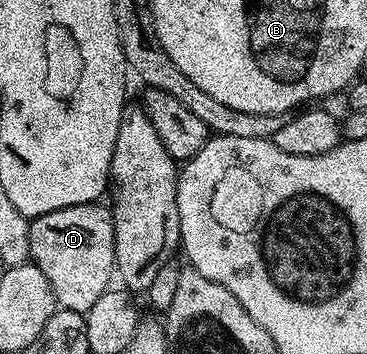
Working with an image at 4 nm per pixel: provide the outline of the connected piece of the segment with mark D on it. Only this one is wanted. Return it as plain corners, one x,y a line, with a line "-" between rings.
103,202
83,203
54,213
46,213
31,220
28,224
30,233
31,262
46,275
53,289
57,304
66,311
88,312
91,306
109,290
111,279
114,279
116,258
114,257
114,225
112,212

